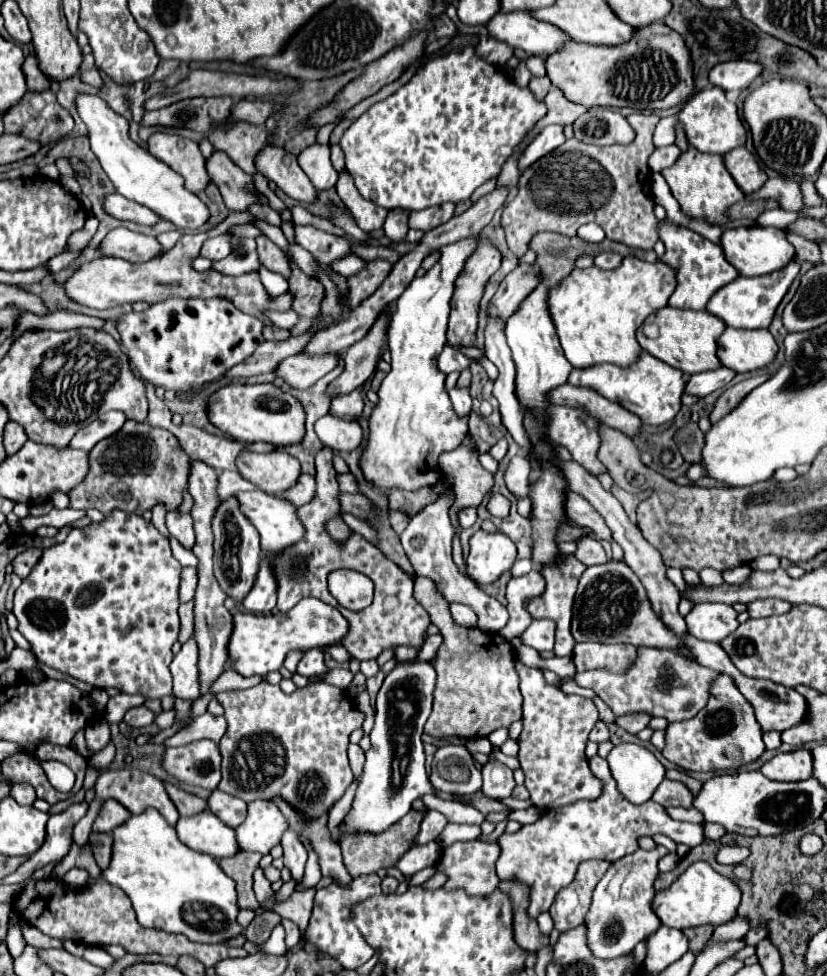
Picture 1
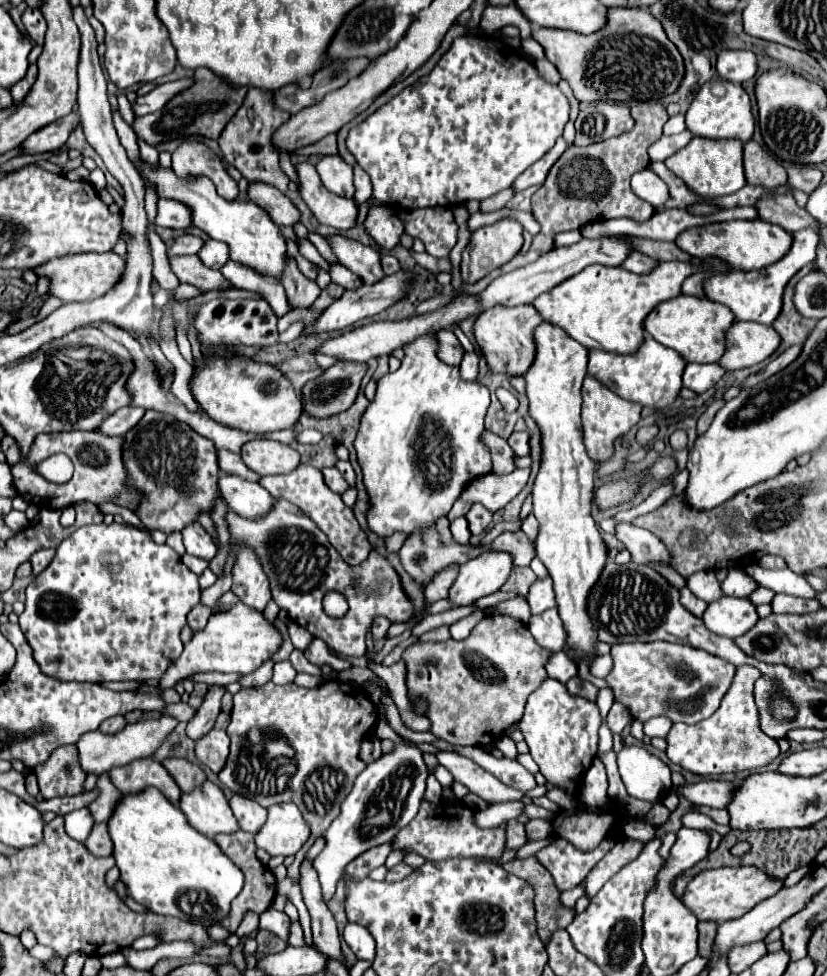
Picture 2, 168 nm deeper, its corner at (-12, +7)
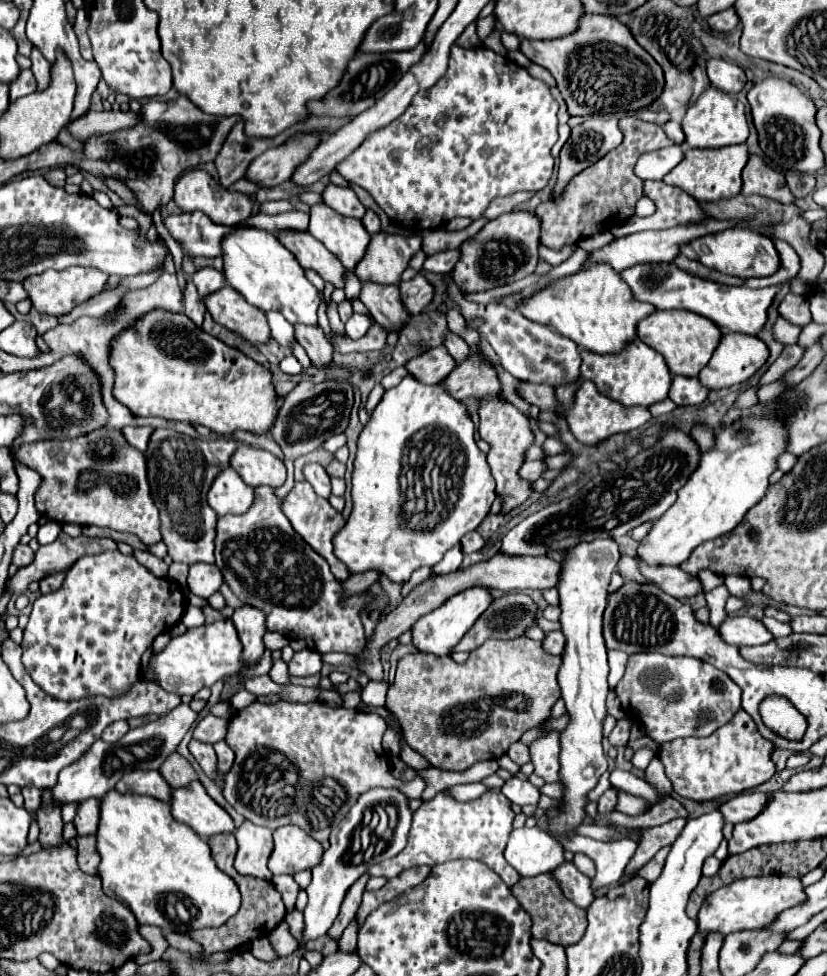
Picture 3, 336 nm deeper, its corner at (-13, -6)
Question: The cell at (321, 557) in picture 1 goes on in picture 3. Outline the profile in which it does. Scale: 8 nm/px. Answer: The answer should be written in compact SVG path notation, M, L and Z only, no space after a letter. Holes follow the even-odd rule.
M255 487L255 499L247 513L219 517L215 527L215 565L223 573L229 589L241 601L251 599L251 607L257 607L265 613L265 625L269 631L279 631L289 639L303 639L307 641L309 649L317 653L355 655L365 641L359 611L369 599L365 595L343 599L343 589L339 583L335 583L327 561L321 555L315 555L315 551L311 551L311 547L307 547L307 543L293 531L289 519L281 511L281 501L283 499L275 497L273 487ZM237 575L251 575L251 593Z

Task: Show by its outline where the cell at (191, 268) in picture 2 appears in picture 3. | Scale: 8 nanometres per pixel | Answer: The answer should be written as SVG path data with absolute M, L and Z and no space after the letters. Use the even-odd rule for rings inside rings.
M223 287L219 293L207 295L205 305L215 323L241 335L251 345L269 345L271 329L265 311L249 305L235 289Z

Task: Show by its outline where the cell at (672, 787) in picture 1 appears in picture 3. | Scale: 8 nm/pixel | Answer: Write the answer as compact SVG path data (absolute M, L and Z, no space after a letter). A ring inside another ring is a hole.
M759 791L739 793L739 795L733 795L731 799L727 799L725 803L721 803L719 811L723 811L725 823L737 825L737 823L757 817L769 801L771 801L769 793L759 793Z

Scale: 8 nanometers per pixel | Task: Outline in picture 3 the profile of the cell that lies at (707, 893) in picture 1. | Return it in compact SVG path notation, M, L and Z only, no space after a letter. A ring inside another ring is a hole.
M767 875L767 877L749 877L735 881L727 887L721 887L715 891L707 901L703 903L699 911L699 929L701 931L719 931L723 935L733 933L733 931L743 931L743 929L761 929L771 925L779 913L785 909L797 907L805 903L805 887L801 879L787 877L787 875Z

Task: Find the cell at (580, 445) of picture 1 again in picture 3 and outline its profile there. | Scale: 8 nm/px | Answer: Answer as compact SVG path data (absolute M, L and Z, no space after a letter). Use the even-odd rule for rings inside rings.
M581 381L579 389L575 391L573 405L565 417L567 417L567 423L573 431L573 435L577 437L577 441L581 441L585 445L597 445L599 441L603 441L615 433L625 433L625 431L633 431L637 427L643 427L651 419L651 413L647 407L623 407L623 405L615 403L613 399L601 395L597 391L595 383Z

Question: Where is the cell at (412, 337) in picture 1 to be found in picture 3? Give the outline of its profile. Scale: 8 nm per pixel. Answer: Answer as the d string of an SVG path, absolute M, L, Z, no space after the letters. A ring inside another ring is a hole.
M407 375L399 387L385 391L357 443L351 481L351 515L333 537L333 555L345 563L351 575L377 571L393 583L405 583L415 569L439 563L465 533L477 529L497 495L495 479L487 467L487 455L479 451L473 435L475 425L467 415L465 405L451 399L443 387L421 385Z

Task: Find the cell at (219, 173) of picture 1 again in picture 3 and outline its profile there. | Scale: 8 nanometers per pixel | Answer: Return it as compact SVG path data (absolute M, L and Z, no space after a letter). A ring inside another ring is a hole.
M293 231L291 235L283 235L283 239L279 241L295 255L295 259L303 269L317 271L323 277L323 281L333 283L333 287L337 289L345 287L343 265L311 233Z

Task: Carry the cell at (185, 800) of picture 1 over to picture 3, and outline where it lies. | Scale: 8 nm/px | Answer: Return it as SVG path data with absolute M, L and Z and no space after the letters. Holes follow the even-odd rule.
M171 753L171 755L165 759L165 763L163 763L163 767L159 769L159 773L161 773L163 779L169 783L171 789L185 787L187 783L191 783L191 781L197 779L197 775L195 775L193 767L189 765L189 761L187 761L183 755L179 755L179 753Z

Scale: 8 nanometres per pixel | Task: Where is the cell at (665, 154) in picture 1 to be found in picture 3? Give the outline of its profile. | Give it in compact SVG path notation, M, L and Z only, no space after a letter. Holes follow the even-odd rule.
M671 145L659 151L651 151L639 157L637 165L635 165L635 175L643 181L653 179L653 181L661 181L673 167L677 167L683 159L683 147L679 145Z

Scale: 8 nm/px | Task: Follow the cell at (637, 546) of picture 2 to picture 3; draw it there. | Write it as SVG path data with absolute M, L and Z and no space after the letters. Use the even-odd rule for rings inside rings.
M639 563L639 569L649 581L657 583L657 587L661 587L671 597L689 599L693 595L703 593L701 581L679 567L677 569L675 567L643 567L643 563Z

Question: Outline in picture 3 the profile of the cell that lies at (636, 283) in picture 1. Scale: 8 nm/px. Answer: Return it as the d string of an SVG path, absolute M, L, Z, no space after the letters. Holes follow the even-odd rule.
M593 263L569 277L561 277L535 289L519 303L517 311L535 323L549 323L579 347L603 355L623 349L623 345L635 337L637 323L653 313L655 307L635 301L627 283L623 283L613 267L607 263Z

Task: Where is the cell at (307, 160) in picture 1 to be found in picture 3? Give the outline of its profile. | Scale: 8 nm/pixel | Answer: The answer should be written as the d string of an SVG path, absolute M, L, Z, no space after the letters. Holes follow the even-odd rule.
M327 185L325 193L323 193L323 201L335 209L337 213L345 215L345 217L355 217L355 219L363 219L365 215L365 207L361 205L361 201L357 199L357 195L351 189L343 189L337 185Z

